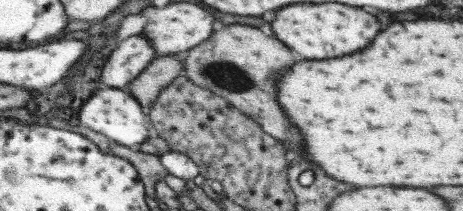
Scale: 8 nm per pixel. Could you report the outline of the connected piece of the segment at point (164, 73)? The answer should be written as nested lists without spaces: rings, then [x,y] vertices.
[[[156,56],[143,73],[128,85],[129,93],[139,101],[141,107],[151,110],[161,90],[180,77],[184,68],[183,63],[174,56]]]

